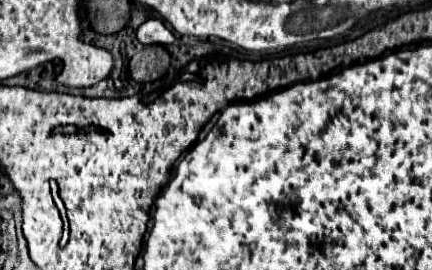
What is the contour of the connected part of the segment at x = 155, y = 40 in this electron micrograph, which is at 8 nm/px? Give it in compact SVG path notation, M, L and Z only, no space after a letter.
M149 18L147 22L143 22L136 30L136 38L144 45L163 45L173 44L175 36L173 32L159 20L159 18Z

